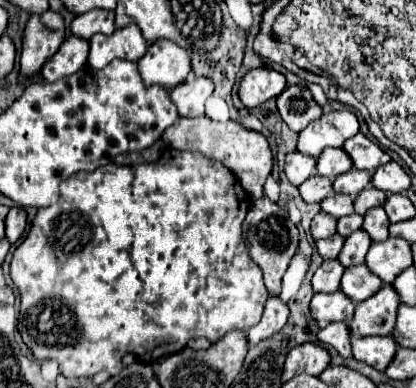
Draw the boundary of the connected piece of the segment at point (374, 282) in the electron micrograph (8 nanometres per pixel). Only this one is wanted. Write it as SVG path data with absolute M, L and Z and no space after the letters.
M366 265L348 267L340 283L340 289L356 303L362 303L364 299L372 297L380 287L382 287L382 279L374 275Z

